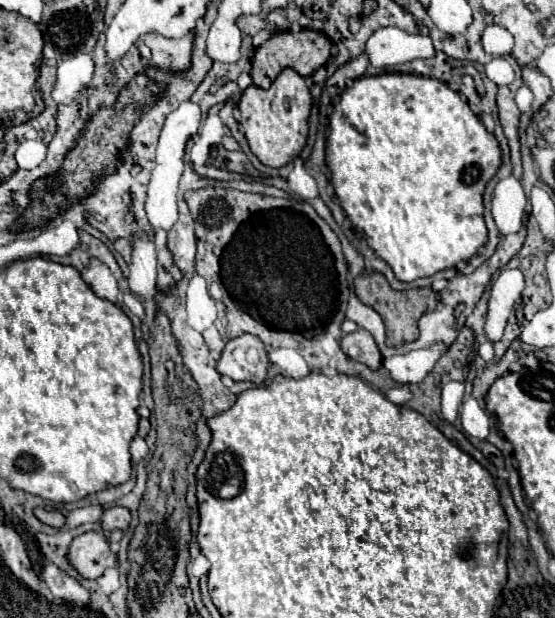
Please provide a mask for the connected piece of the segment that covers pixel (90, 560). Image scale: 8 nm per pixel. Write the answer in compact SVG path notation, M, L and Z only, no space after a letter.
M85 532L73 538L67 558L71 566L87 580L99 578L105 568L115 566L117 562L115 554L107 544L107 538L97 532Z

